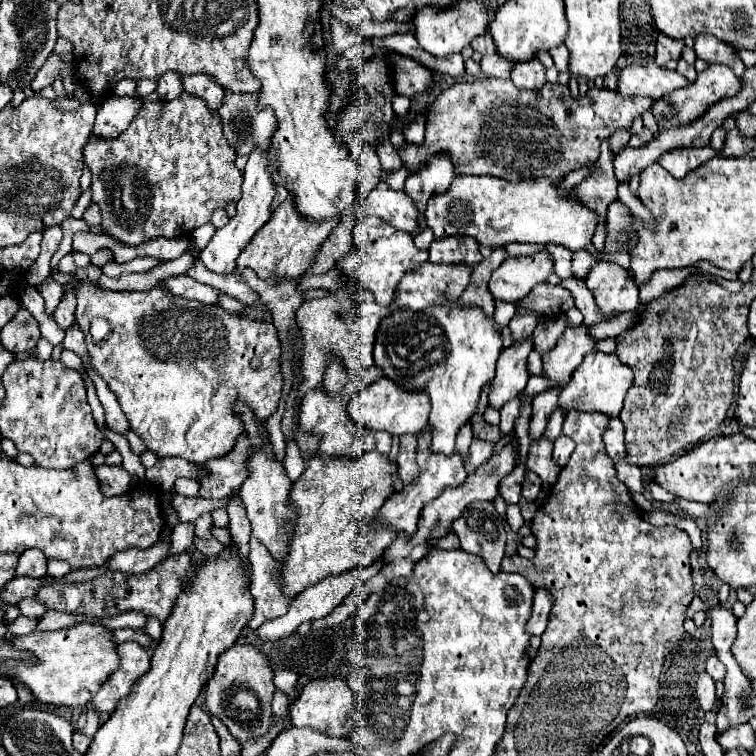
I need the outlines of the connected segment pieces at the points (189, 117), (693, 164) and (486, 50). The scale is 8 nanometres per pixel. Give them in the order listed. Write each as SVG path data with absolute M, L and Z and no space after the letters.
M181 92L179 98L165 102L143 102L139 116L117 138L101 140L89 134L83 148L85 164L93 172L93 202L99 204L105 234L125 244L141 244L155 236L189 236L201 224L207 224L215 208L223 208L229 200L241 198L243 174L235 166L235 150L223 136L221 116L211 110L205 100Z
M705 146L705 148L677 148L673 152L663 154L657 162L665 170L669 170L675 178L683 178L685 174L699 168L709 158L713 158L711 146Z
M485 34L485 36L477 36L477 40L473 40L471 48L473 48L475 52L483 54L483 56L487 56L487 54L495 54L495 48L493 48L493 38L491 38L489 34Z

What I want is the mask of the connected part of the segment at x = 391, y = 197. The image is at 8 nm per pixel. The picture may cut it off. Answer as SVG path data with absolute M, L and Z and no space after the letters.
M377 186L369 192L363 204L363 216L379 216L387 224L403 232L417 232L419 212L405 192L395 192L387 186Z

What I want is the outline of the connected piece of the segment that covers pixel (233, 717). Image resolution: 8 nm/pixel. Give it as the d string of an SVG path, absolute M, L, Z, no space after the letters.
M235 644L225 650L217 660L215 674L209 678L205 688L205 708L213 716L217 716L243 744L249 738L261 736L269 728L269 720L273 716L273 692L273 672L267 656L253 644Z

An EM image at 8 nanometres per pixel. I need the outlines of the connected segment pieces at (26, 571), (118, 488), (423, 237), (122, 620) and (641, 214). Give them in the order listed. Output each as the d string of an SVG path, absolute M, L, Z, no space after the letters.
M25 550L21 556L19 556L19 562L17 562L17 568L15 568L15 574L17 576L31 576L31 578L43 578L47 574L45 570L45 554L41 550Z
M101 464L95 468L101 490L107 492L107 496L117 496L117 494L125 494L131 488L131 474L123 468L123 466L107 466Z
M425 228L425 230L421 230L419 234L413 234L413 240L415 240L415 244L421 248L421 250L427 250L429 248L429 244L433 242L433 232L429 230L429 228Z
M125 612L121 616L115 616L113 620L95 620L95 624L103 624L111 630L117 630L117 628L133 628L133 630L145 630L145 624L147 624L147 618L139 612Z
M627 184L619 188L619 200L623 200L623 204L631 210L631 214L633 214L635 218L643 220L645 224L651 224L651 222L655 220L655 218L653 218L653 212L651 212L635 194L631 194L631 190L629 190Z

